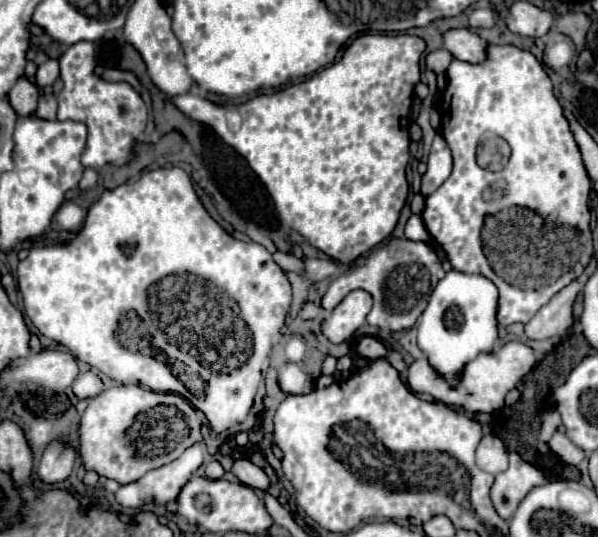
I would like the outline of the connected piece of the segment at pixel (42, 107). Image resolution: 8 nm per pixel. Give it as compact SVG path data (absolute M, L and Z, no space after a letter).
M43 94L39 98L37 114L43 116L43 118L47 118L47 120L55 118L55 114L57 114L57 98L55 98L55 94Z

